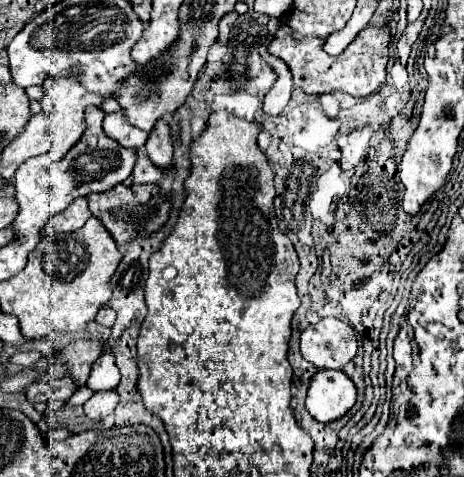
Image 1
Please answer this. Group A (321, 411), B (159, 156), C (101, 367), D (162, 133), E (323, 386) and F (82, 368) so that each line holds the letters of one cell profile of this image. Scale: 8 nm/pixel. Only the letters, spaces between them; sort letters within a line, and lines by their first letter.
A E
B D
C
F

